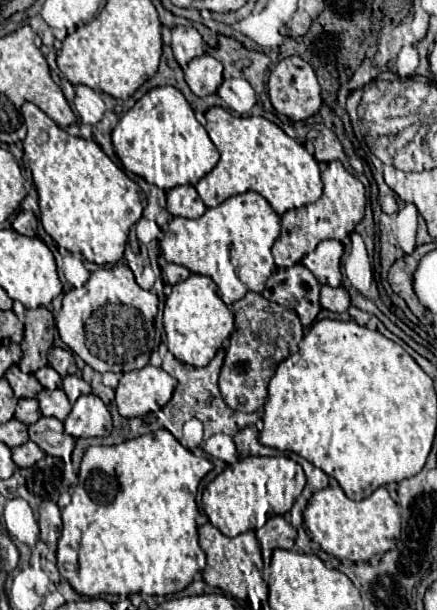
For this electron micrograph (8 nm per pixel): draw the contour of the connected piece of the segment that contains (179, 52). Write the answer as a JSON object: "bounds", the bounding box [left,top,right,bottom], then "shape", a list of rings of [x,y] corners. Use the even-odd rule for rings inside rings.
{"bounds":[171,25,205,69],"shape":[[[187,25],[187,27],[175,27],[173,29],[173,41],[171,41],[171,47],[173,47],[173,55],[177,59],[177,63],[185,69],[187,63],[195,57],[201,57],[205,53],[203,49],[203,39],[201,35],[197,33],[195,27]]]}

